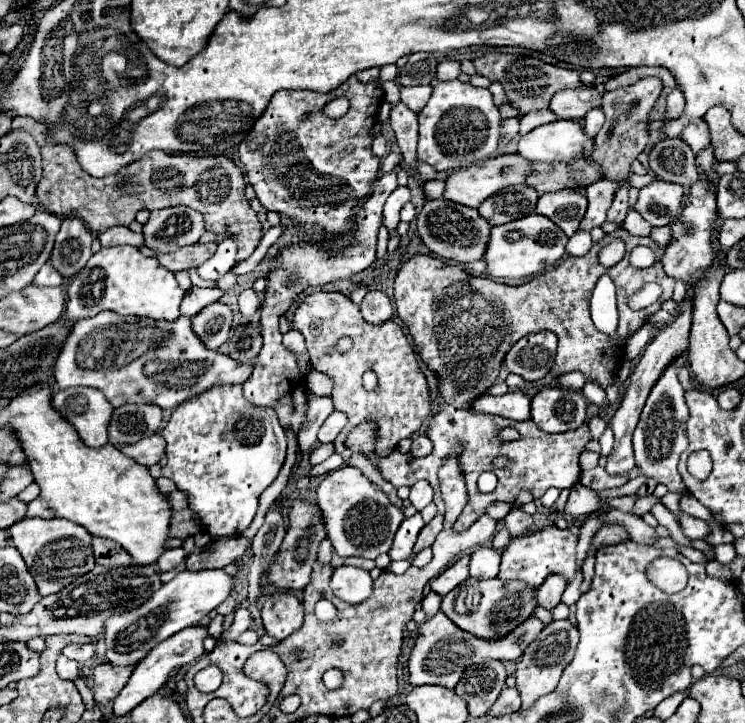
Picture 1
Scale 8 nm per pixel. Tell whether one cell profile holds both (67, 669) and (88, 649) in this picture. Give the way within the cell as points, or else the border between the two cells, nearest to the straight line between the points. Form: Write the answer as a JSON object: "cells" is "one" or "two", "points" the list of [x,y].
{"cells":"two","points":[[61,655],[67,656],[68,658],[71,658],[72,660],[79,662],[79,665],[81,666]]}

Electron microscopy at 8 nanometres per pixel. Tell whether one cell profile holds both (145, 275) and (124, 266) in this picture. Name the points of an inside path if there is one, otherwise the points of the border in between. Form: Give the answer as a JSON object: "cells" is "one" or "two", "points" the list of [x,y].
{"cells":"one","points":[[133,274]]}

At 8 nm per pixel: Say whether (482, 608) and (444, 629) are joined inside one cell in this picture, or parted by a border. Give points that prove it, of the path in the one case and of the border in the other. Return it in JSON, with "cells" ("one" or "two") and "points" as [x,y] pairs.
{"cells":"two","points":[[441,611],[464,632],[469,632],[479,639],[491,642],[505,639],[515,629],[518,629],[520,624],[525,623],[530,616],[534,615]]}

